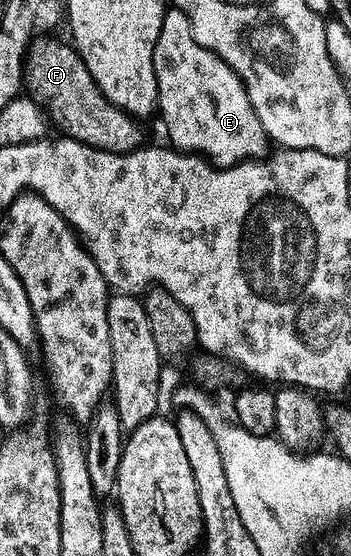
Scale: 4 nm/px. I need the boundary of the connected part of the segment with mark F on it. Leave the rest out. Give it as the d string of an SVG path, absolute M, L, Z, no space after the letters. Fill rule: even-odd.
M37 35L29 43L23 79L27 95L37 104L46 106L51 123L55 127L57 124L69 140L80 140L107 152L134 152L141 147L145 143L144 128L140 125L143 123L105 98L71 43L63 44L48 36L51 35Z

